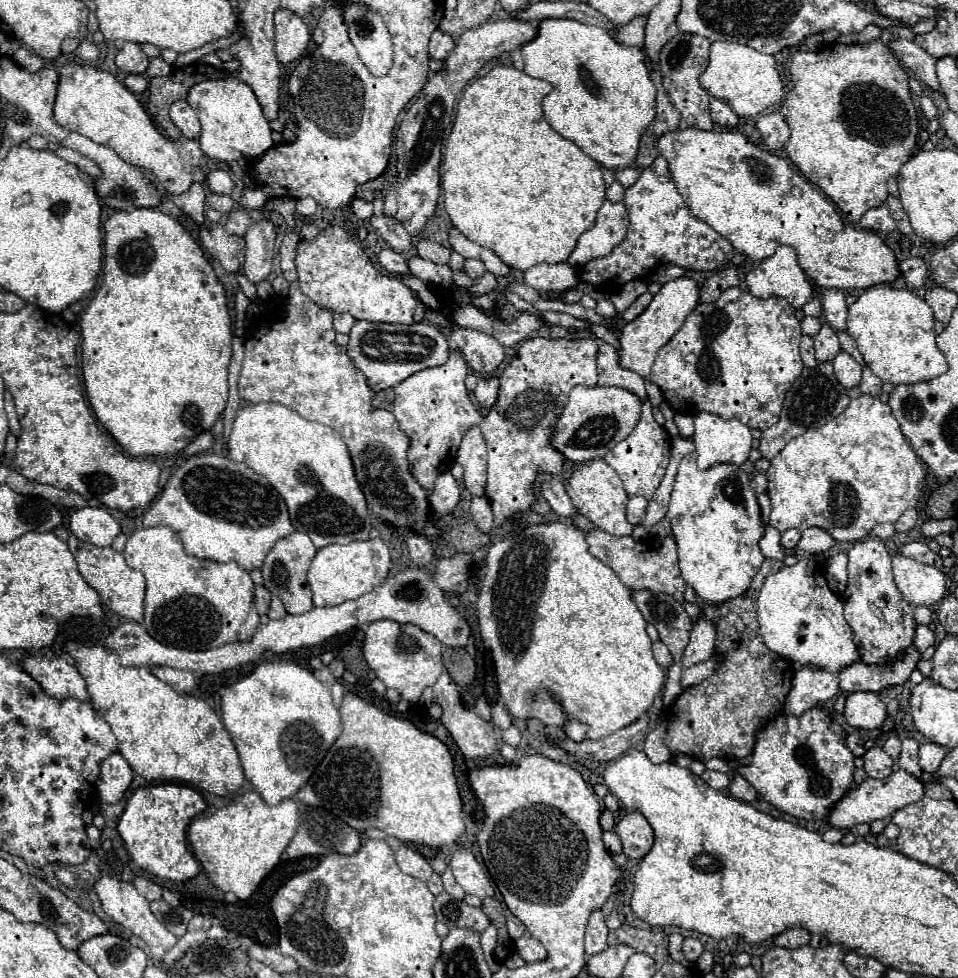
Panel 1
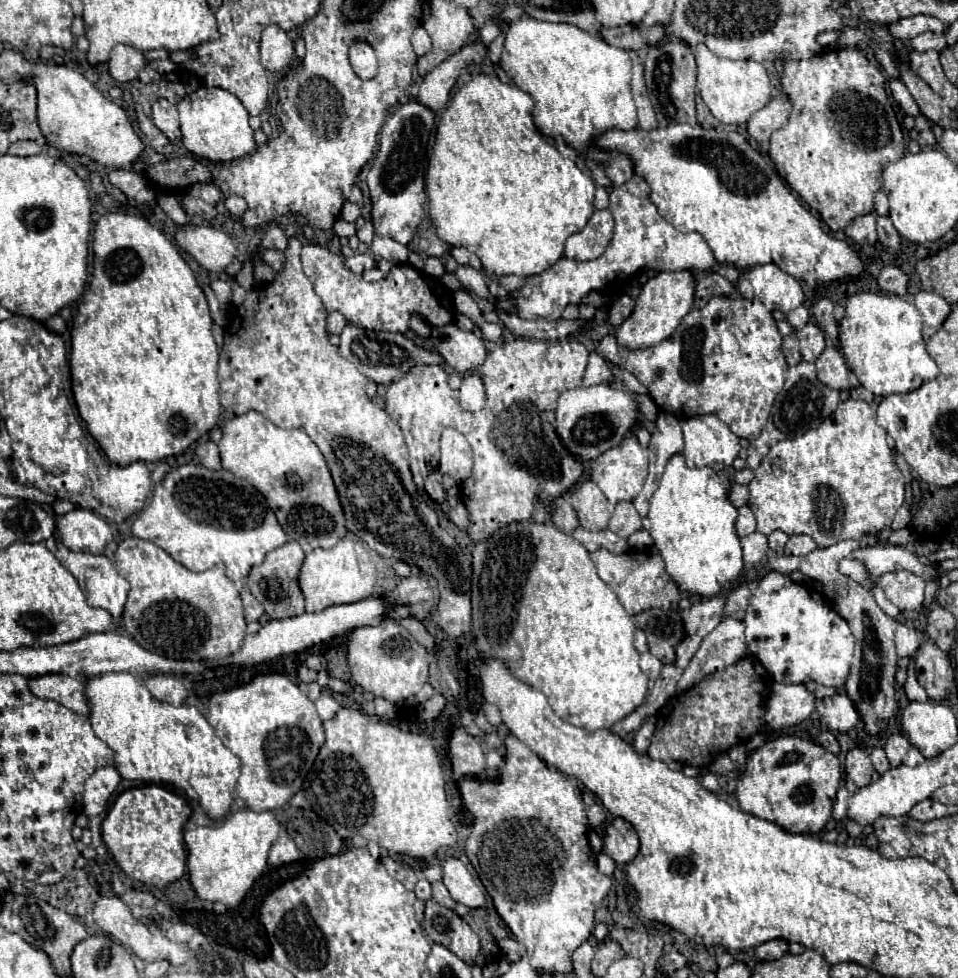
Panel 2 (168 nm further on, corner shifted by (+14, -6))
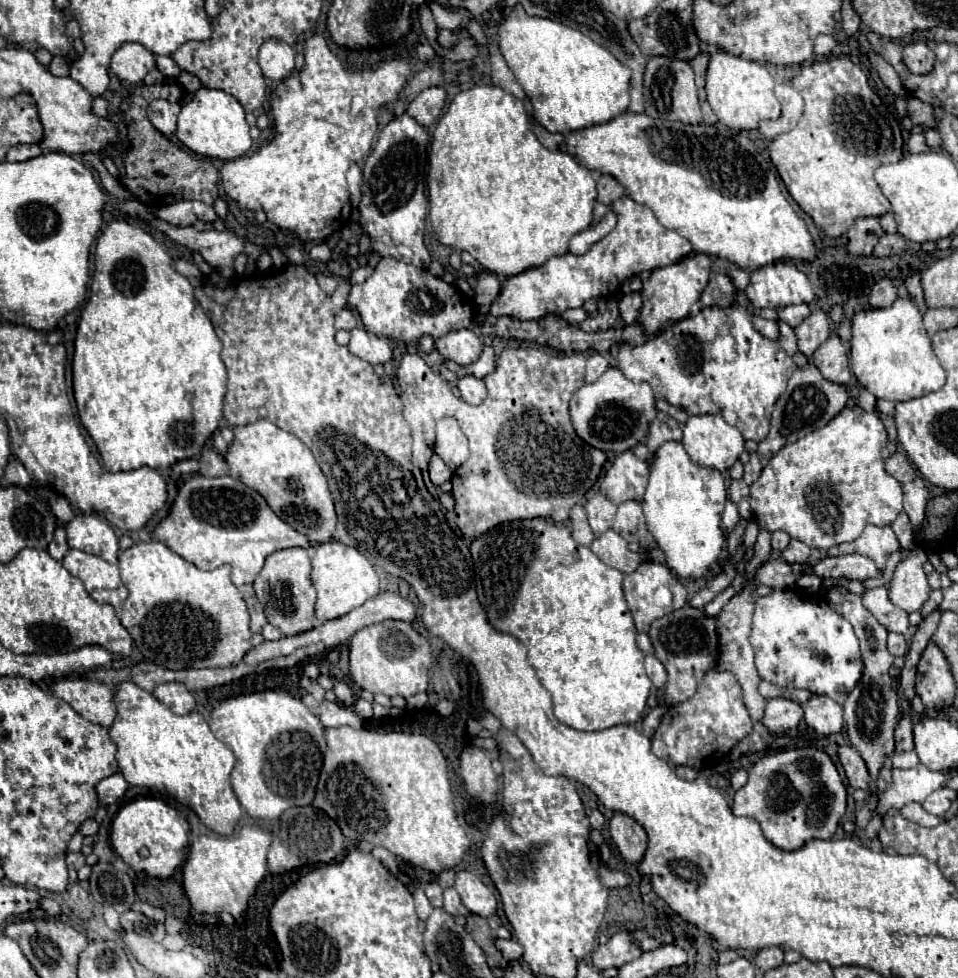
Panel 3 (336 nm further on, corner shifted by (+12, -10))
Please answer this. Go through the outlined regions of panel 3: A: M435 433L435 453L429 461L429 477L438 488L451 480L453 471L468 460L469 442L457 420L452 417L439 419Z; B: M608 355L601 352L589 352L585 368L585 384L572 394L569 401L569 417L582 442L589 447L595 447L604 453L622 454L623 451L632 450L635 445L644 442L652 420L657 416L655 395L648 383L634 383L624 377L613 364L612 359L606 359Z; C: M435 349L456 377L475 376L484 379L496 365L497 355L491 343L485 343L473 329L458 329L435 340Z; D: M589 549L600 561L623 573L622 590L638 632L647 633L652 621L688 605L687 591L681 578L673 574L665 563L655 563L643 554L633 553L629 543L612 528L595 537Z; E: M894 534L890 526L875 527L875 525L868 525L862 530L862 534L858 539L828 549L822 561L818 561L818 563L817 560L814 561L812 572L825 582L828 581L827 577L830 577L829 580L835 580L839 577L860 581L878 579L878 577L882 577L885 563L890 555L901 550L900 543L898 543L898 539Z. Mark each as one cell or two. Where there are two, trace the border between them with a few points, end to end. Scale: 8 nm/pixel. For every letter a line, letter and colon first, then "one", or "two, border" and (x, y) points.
A: two, border (434, 454), (444, 463), (452, 472)
B: two, border (613, 364), (594, 382), (585, 384)
C: two, border (486, 343), (481, 354), (474, 362), (464, 365), (449, 359), (446, 360)
D: two, border (645, 558), (632, 572), (623, 574)
E: two, border (825, 555), (863, 554), (870, 557), (879, 567), (883, 568)

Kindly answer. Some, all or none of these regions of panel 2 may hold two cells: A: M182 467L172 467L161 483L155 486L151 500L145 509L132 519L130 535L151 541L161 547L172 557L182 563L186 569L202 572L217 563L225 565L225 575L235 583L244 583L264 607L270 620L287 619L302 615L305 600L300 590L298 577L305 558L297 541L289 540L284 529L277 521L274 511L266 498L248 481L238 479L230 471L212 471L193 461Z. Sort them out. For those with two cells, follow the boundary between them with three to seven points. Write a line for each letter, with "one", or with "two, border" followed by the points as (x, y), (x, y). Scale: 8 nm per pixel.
A: two, border (288, 540), (271, 550), (261, 563), (255, 565), (249, 571), (243, 581)

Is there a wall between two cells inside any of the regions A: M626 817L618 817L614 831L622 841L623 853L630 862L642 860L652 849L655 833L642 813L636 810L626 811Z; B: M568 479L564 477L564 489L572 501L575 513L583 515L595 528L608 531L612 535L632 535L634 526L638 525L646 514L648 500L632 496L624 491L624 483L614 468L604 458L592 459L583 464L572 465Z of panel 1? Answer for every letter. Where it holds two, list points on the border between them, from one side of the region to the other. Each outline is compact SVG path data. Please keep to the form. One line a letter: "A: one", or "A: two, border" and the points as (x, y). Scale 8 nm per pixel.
A: one
B: two, border (629, 497), (625, 506), (625, 515), (633, 526)

